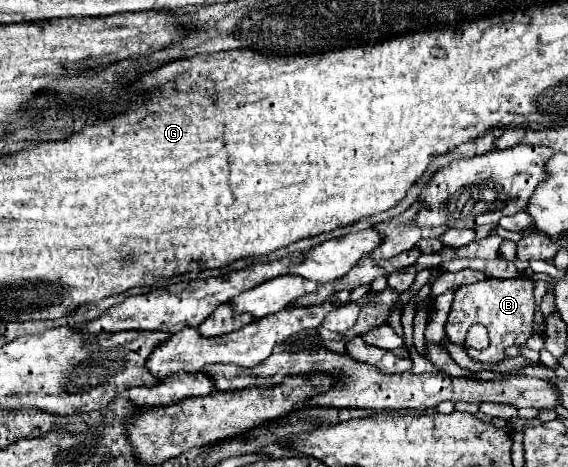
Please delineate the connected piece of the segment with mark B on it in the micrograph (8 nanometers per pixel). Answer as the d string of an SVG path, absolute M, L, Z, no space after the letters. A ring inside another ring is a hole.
M486 278L476 284L460 286L454 294L454 302L446 322L446 336L450 342L464 346L468 326L484 324L490 334L490 346L484 350L466 348L466 352L484 364L500 364L506 360L506 348L520 346L532 336L532 322L534 322L534 282L528 278L514 278L514 280L500 280L500 278Z

